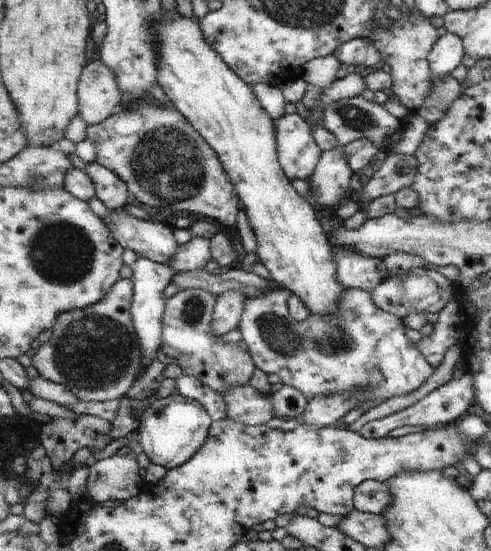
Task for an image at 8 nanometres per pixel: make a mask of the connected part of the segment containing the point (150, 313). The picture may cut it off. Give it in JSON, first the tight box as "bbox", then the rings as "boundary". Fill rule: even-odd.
{"bbox":[131,256,176,372],"boundary":[[[139,256],[139,259],[137,260],[137,263],[132,267],[132,271],[133,271],[133,275],[131,277],[131,279],[133,280],[133,283],[134,283],[134,286],[135,286],[135,295],[133,296],[133,306],[132,306],[132,313],[133,313],[133,321],[134,321],[134,326],[135,326],[135,329],[137,330],[137,335],[139,336],[139,343],[140,343],[140,346],[142,347],[142,352],[143,352],[143,363],[145,364],[145,368],[143,369],[143,372],[144,370],[146,369],[146,367],[149,365],[149,364],[152,364],[152,360],[156,360],[156,354],[158,354],[158,351],[161,350],[161,346],[162,346],[162,343],[163,343],[163,328],[164,328],[164,318],[165,318],[165,308],[166,308],[166,305],[167,305],[167,300],[165,298],[165,290],[169,288],[170,286],[170,283],[173,282],[173,276],[176,274],[175,270],[172,270],[168,265],[163,265],[163,264],[160,264],[160,263],[157,263],[157,262],[154,262],[153,260],[150,260],[149,258],[146,258],[146,257],[142,257],[142,256]]]}

